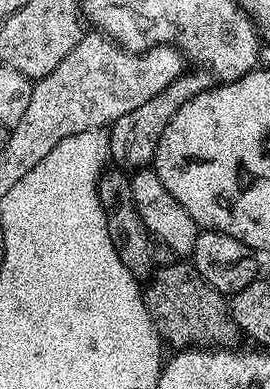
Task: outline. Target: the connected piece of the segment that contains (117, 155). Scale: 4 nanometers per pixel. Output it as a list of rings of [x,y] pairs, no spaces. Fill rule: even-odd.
[[[186,70],[181,73],[171,86],[167,86],[155,98],[143,102],[135,110],[127,110],[119,119],[113,121],[108,129],[109,133],[109,154],[112,163],[122,170],[145,170],[150,167],[157,153],[159,138],[163,138],[163,130],[167,130],[167,122],[195,94],[203,94],[203,90],[214,87],[215,78],[207,70]]]

